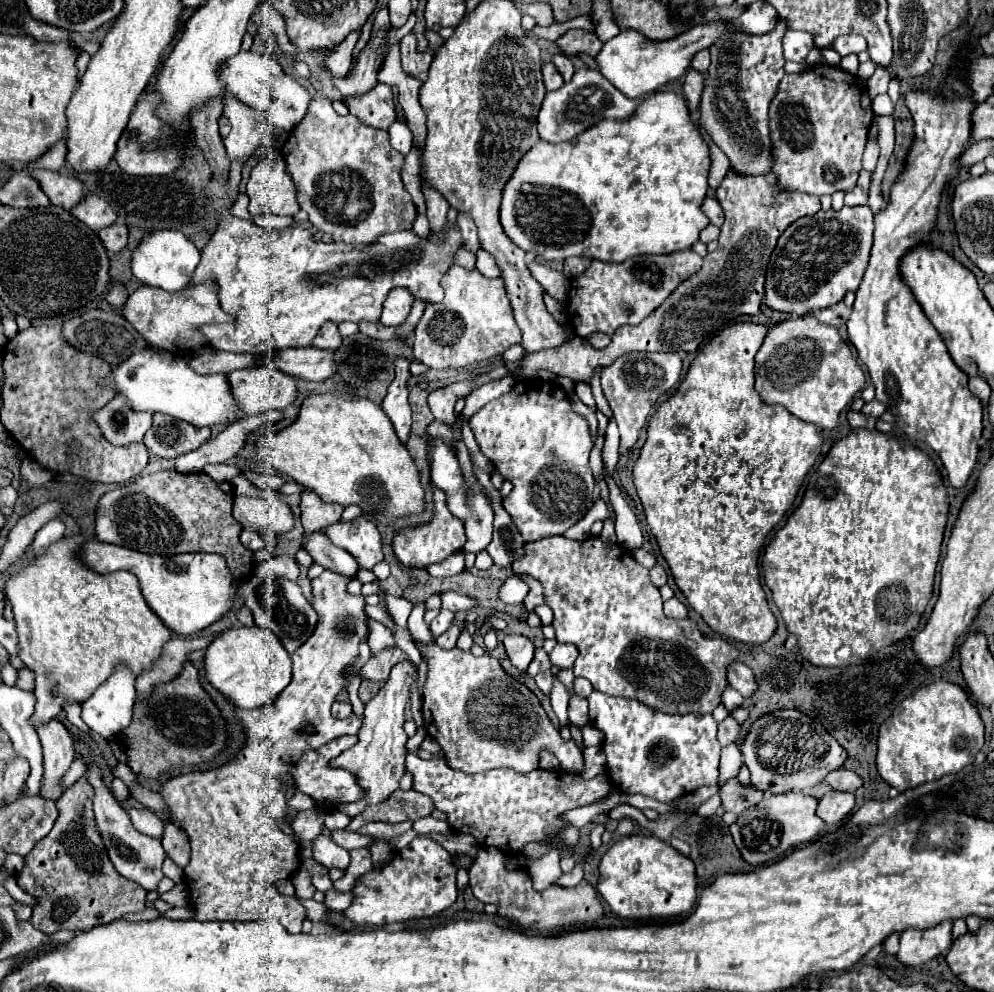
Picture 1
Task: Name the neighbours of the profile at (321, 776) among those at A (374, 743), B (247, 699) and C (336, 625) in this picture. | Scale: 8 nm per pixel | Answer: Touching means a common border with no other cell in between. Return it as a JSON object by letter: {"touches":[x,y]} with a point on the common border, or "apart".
{"A":{"touches":[348,769]},"B":"apart","C":{"touches":[318,747]}}

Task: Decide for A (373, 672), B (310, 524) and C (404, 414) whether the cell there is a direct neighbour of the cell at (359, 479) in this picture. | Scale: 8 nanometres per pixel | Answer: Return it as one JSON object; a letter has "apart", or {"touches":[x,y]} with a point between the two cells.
{"A":"apart","B":{"touches":[325,501]},"C":{"touches":[391,424]}}

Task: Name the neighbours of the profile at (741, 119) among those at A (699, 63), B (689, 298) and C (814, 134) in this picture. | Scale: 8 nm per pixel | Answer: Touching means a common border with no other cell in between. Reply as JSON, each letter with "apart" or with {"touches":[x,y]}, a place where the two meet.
{"A":{"touches":[710,60]},"B":{"touches":[748,175]},"C":{"touches":[768,122]}}

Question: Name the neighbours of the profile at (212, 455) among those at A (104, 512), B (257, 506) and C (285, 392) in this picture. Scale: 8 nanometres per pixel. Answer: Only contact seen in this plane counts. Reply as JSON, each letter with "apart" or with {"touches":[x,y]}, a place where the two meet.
{"A":{"touches":[185,473]},"B":"apart","C":{"touches":[272,409]}}

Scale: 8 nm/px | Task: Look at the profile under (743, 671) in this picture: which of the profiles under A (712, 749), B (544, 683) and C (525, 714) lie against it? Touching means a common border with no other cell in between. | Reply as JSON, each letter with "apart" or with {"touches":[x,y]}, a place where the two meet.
{"A":"apart","B":"apart","C":"apart"}

